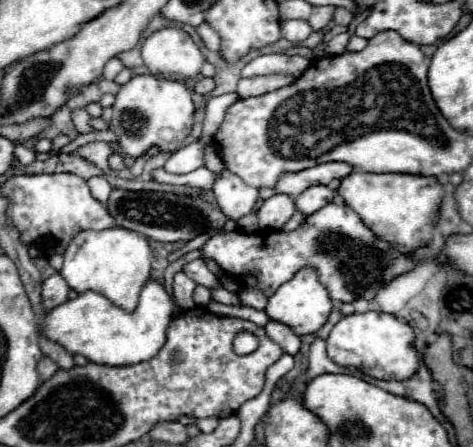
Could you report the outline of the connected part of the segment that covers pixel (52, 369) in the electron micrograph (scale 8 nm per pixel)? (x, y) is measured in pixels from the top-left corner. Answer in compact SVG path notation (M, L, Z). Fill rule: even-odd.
M44 357L44 359L38 363L38 375L40 375L42 381L48 381L56 371L58 371L58 367L56 367L54 361L48 359L48 357Z

